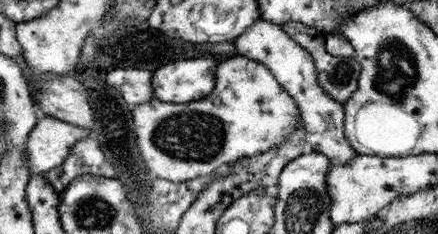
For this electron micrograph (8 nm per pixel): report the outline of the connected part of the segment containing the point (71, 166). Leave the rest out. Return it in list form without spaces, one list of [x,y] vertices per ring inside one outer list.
[[[87,136],[75,140],[65,159],[57,166],[41,172],[40,176],[59,193],[78,175],[89,174],[112,178],[115,170],[105,161],[99,144]]]

